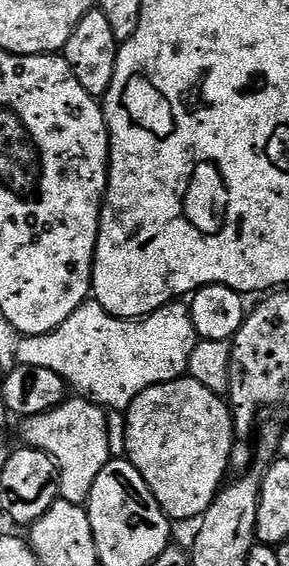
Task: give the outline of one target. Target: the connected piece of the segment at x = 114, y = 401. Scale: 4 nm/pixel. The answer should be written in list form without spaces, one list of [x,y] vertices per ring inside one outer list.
[[[88,299],[84,304],[76,309],[60,325],[60,327],[53,329],[52,332],[48,332],[44,335],[36,335],[30,337],[22,337],[17,349],[16,355],[16,364],[22,366],[32,366],[32,367],[41,367],[47,368],[48,371],[54,371],[61,378],[65,379],[67,386],[75,393],[79,398],[83,400],[87,400],[92,402],[94,405],[99,405],[102,408],[113,411],[113,409],[119,409],[119,411],[124,411],[128,409],[131,403],[137,398],[140,394],[143,393],[150,386],[156,386],[160,383],[177,381],[179,378],[185,376],[187,374],[187,369],[190,361],[190,357],[192,355],[192,351],[194,351],[195,347],[199,343],[198,333],[195,331],[195,325],[191,321],[191,315],[189,306],[184,304],[183,302],[170,302],[165,305],[164,308],[157,309],[156,312],[151,313],[149,316],[145,318],[121,318],[114,317],[112,314],[104,311],[102,307],[100,307],[98,301],[93,299]]]

